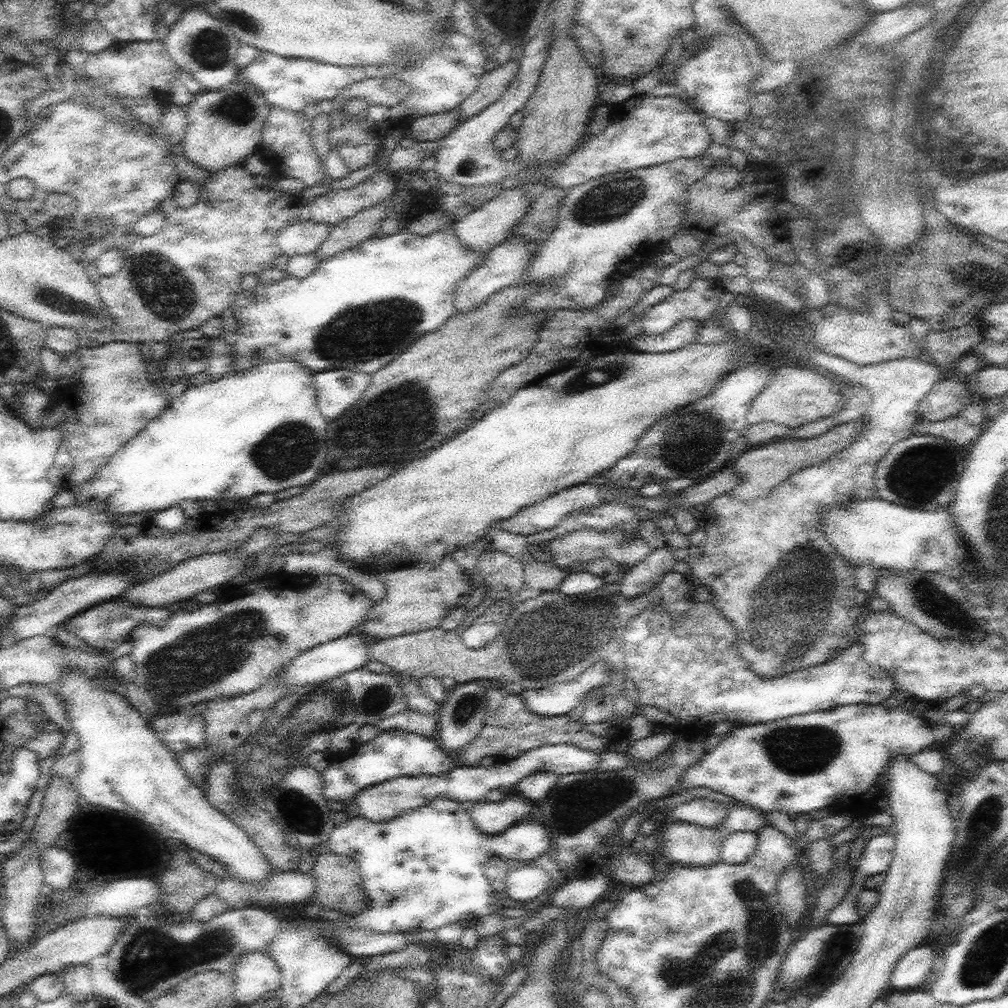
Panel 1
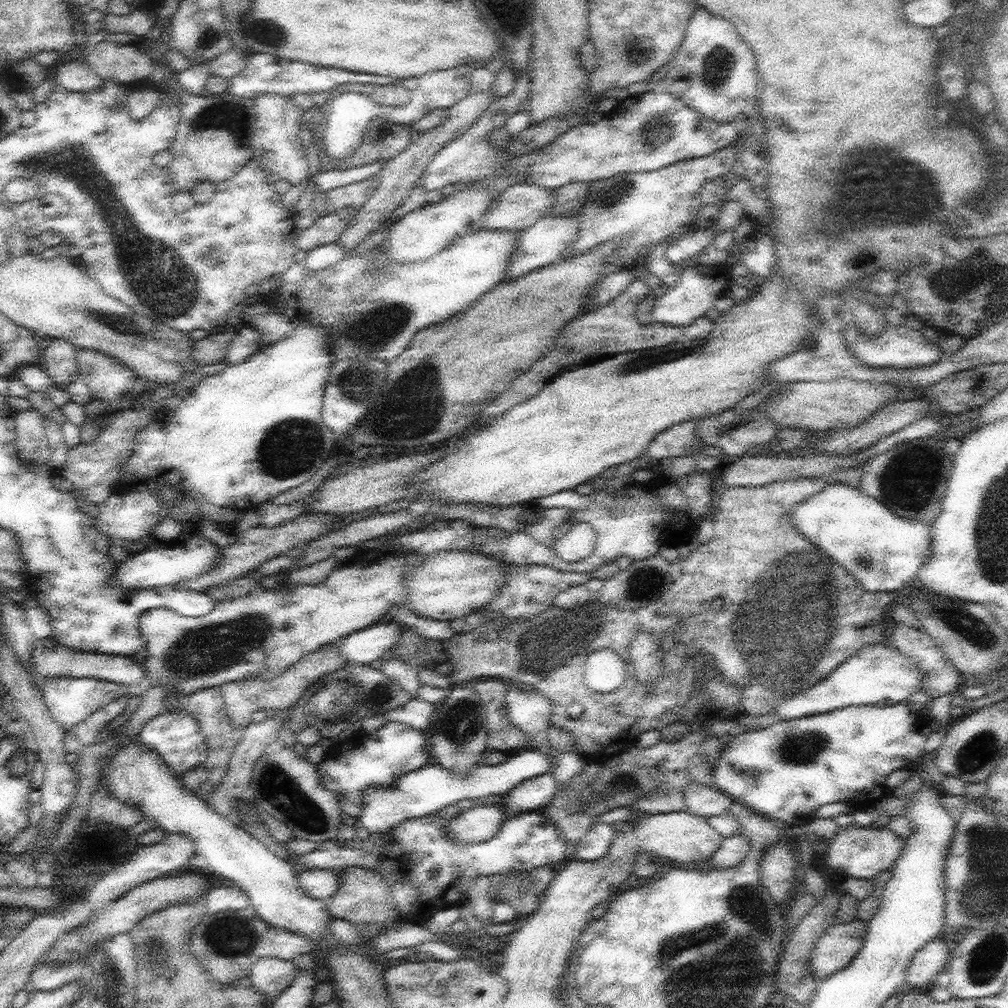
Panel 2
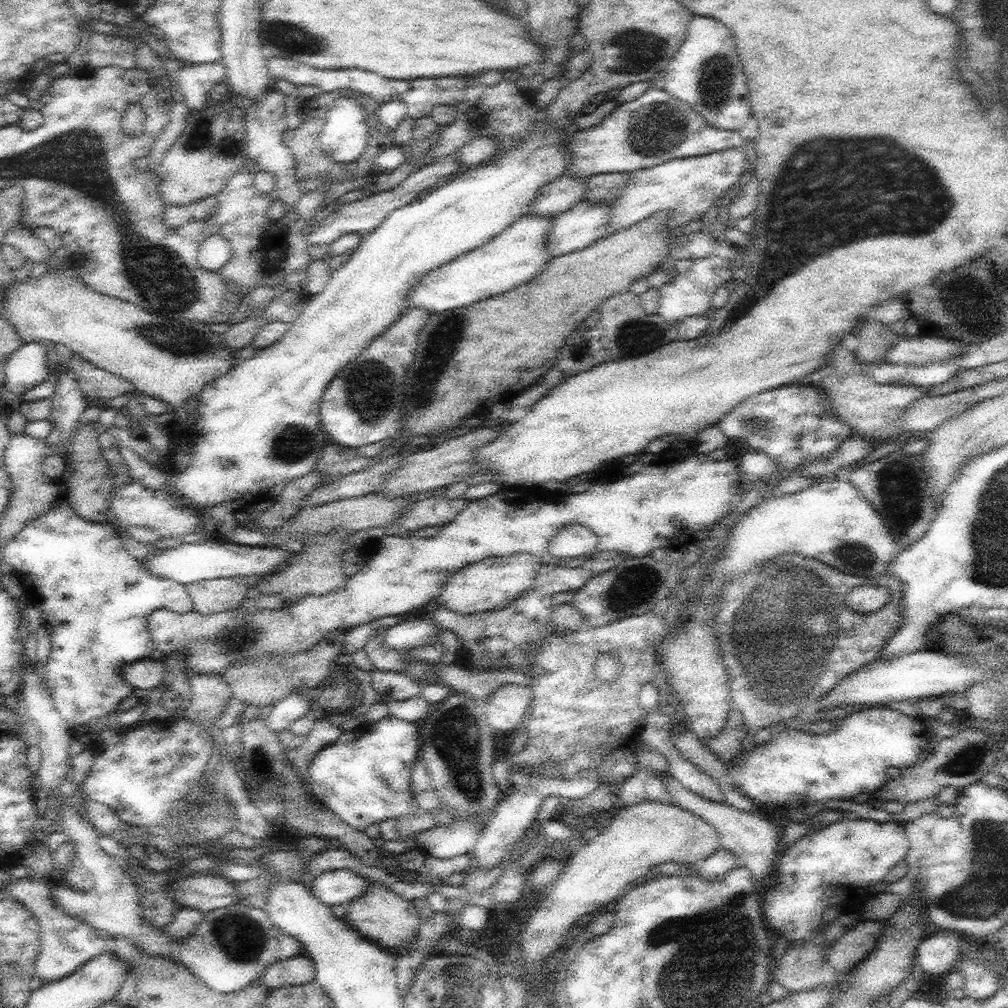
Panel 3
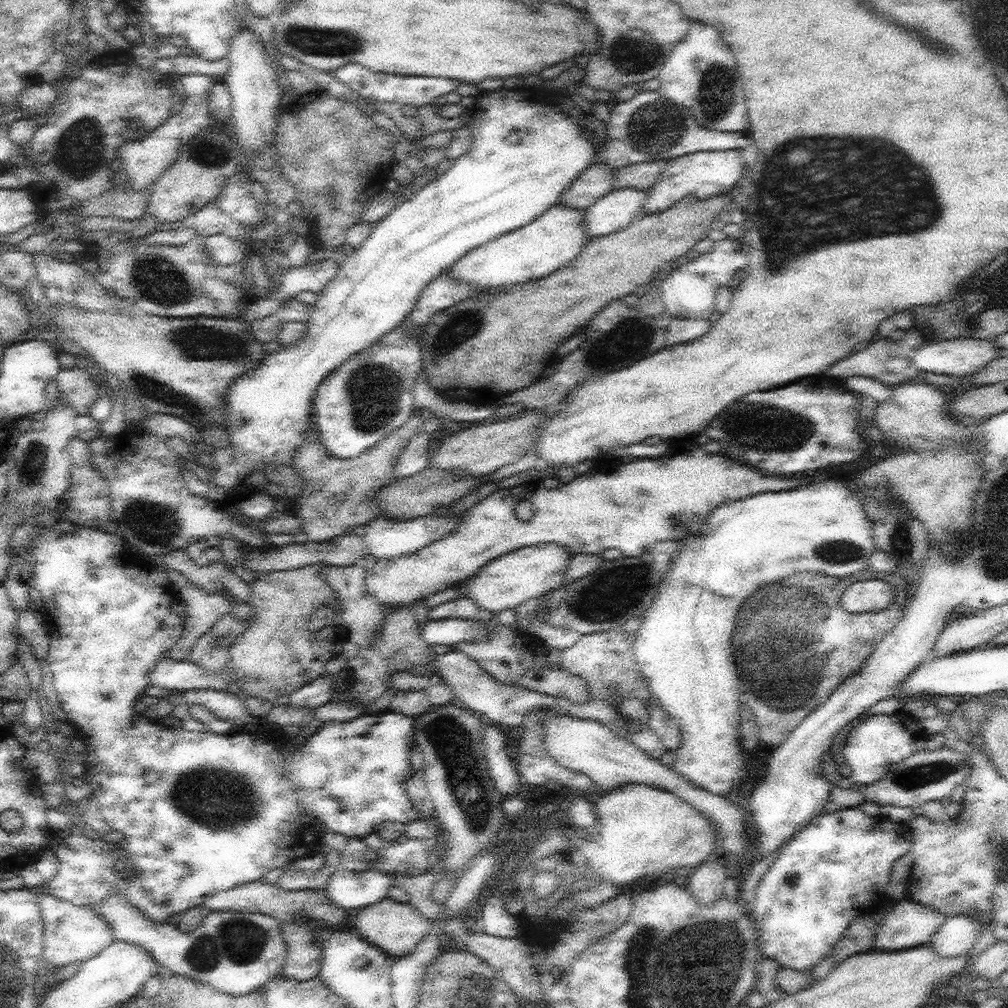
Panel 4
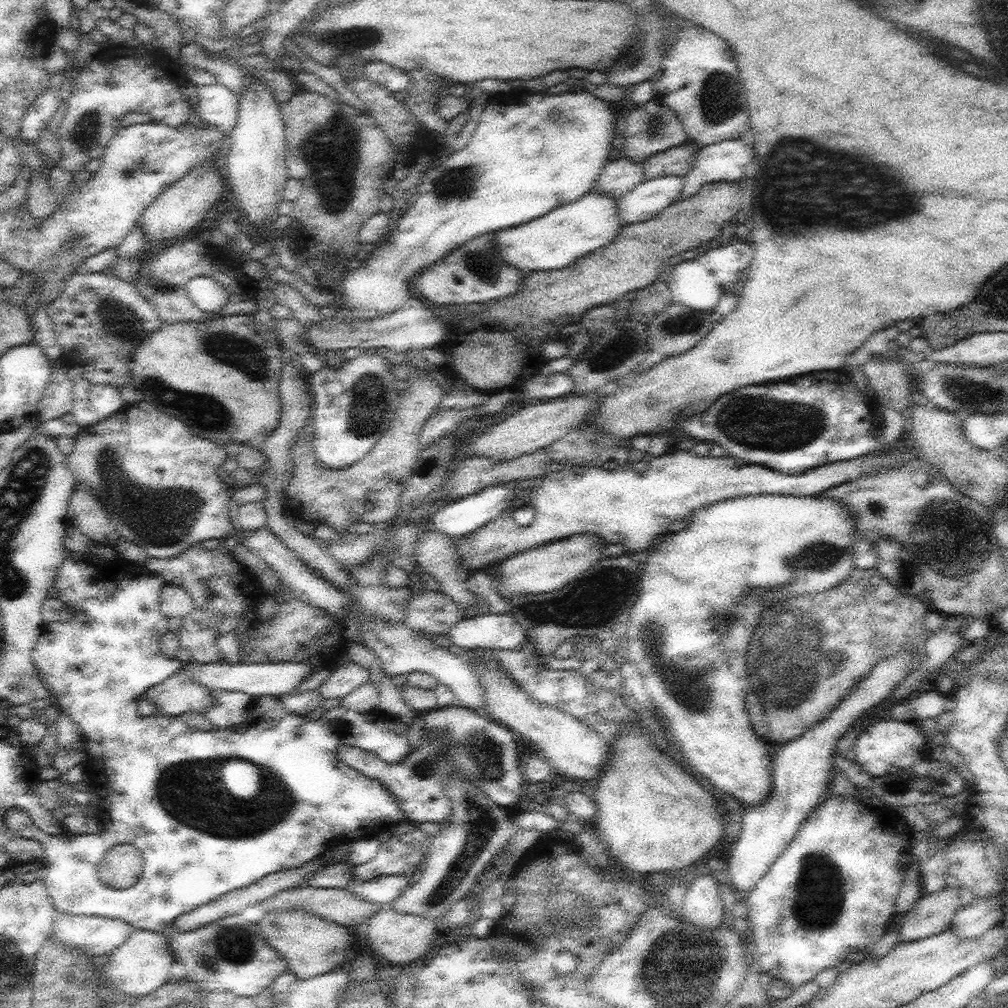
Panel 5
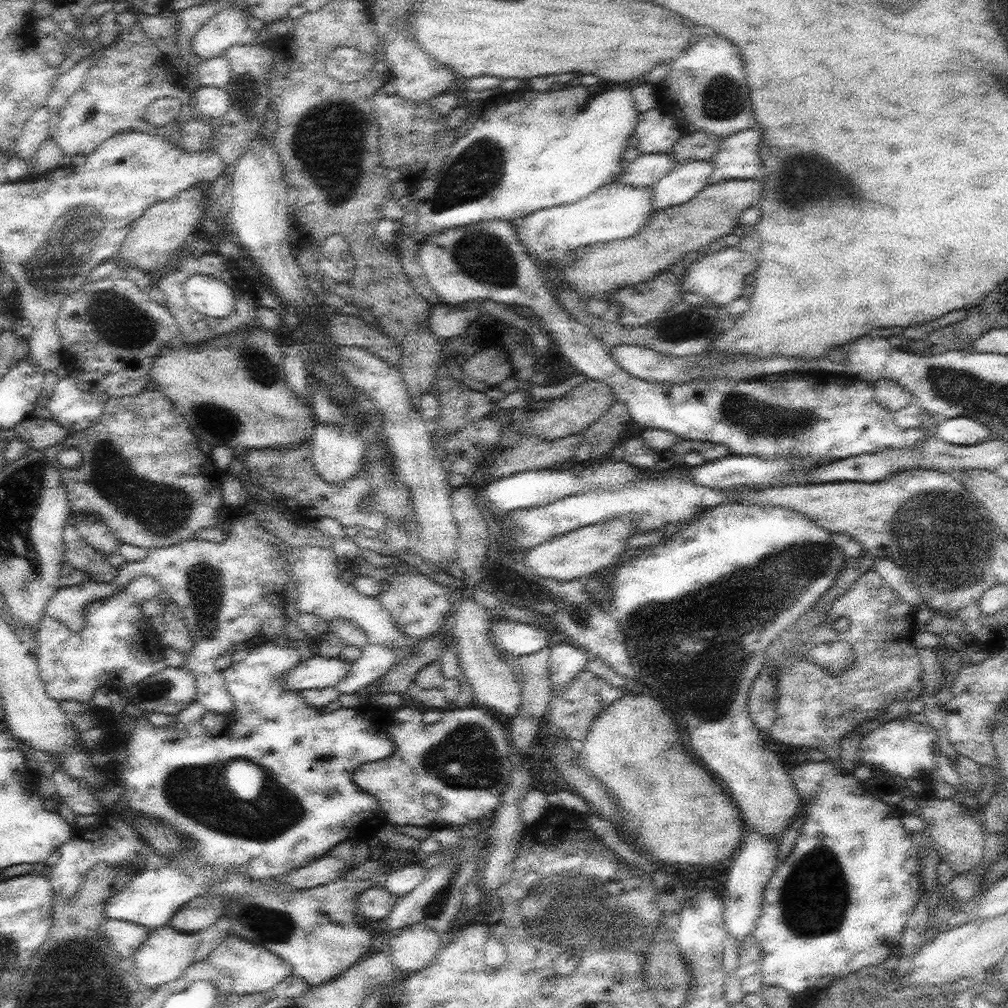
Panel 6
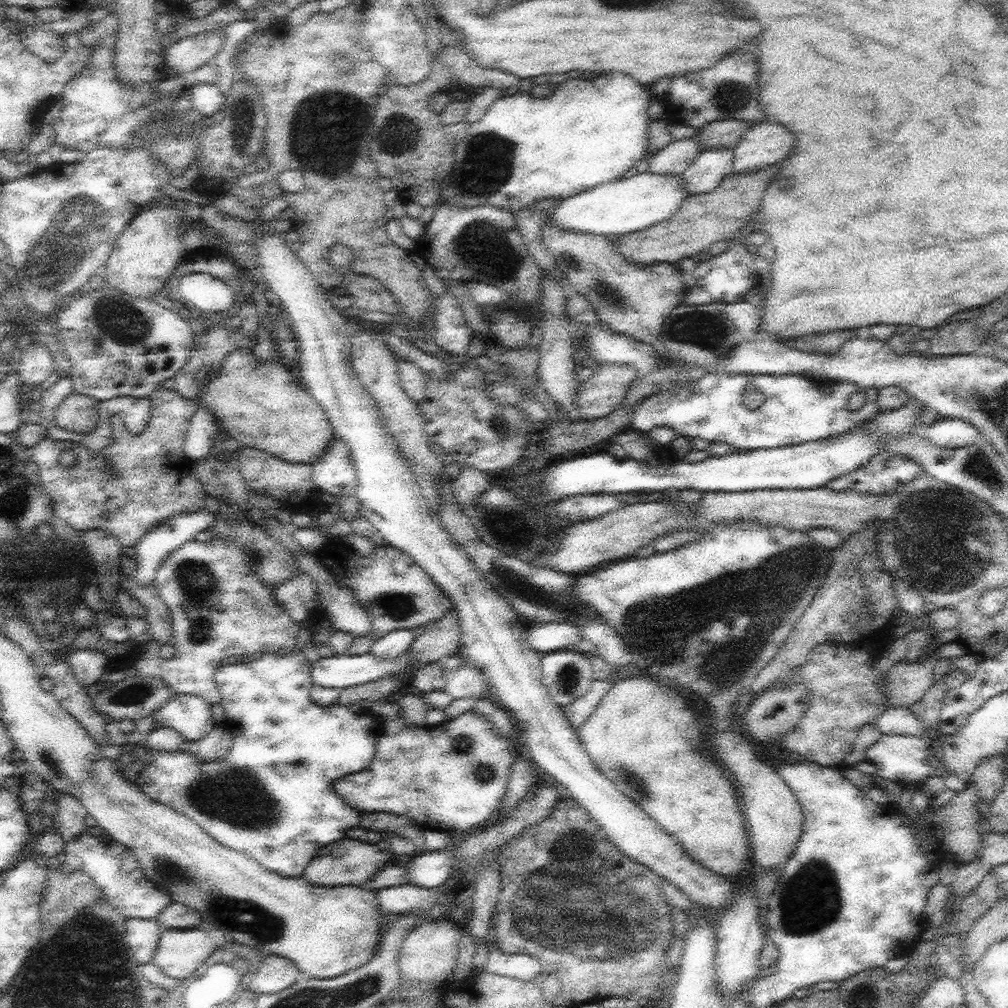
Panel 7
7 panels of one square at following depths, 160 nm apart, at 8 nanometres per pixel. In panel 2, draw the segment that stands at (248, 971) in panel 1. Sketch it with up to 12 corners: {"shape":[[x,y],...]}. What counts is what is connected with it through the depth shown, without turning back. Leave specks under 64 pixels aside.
{"shape":[[266,957],[252,967],[267,1007],[298,975],[294,961]]}

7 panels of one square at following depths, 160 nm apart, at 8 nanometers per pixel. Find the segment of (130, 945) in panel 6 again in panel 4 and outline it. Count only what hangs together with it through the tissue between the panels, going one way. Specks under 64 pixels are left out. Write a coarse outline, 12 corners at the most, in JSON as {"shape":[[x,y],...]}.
{"shape":[[39,894],[43,964],[94,958],[115,941],[90,907]]}

